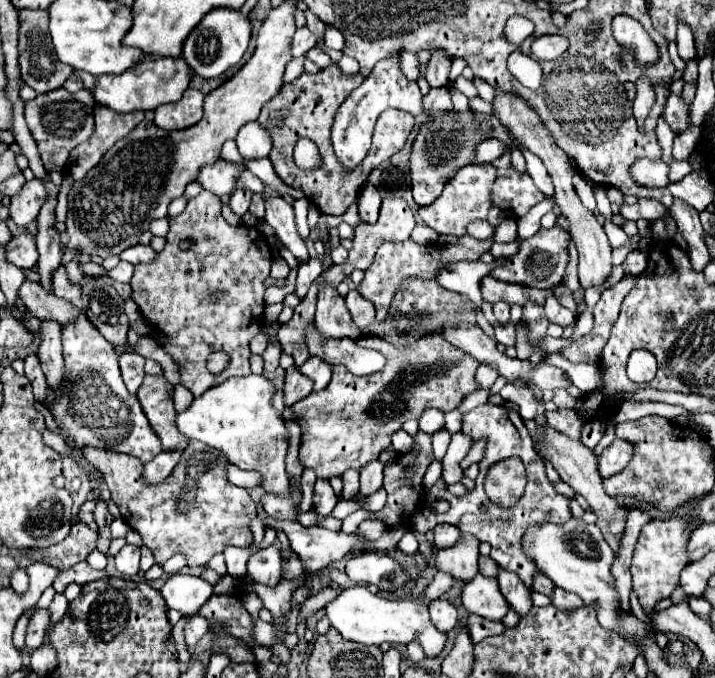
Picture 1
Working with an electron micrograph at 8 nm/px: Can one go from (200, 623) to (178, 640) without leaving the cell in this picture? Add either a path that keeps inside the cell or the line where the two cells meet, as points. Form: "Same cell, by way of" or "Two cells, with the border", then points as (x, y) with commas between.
Two cells, with the border (188, 647), (185, 641), (184, 629), (185, 625), (191, 620), (193, 615)

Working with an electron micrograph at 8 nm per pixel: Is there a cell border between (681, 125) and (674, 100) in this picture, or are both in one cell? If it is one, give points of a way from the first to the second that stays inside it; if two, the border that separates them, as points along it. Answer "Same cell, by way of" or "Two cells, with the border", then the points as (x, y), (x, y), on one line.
Same cell, by way of (681, 123)

